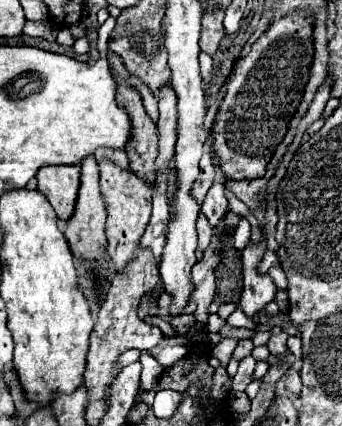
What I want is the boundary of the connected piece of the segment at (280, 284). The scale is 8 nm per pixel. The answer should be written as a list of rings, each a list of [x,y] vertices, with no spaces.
[[[280,265],[270,268],[268,274],[273,278],[278,290],[288,290],[287,278]]]

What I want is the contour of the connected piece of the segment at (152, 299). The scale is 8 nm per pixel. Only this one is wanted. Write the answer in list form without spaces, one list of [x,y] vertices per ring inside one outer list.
[[[158,282],[156,288],[148,290],[148,294],[144,294],[144,298],[140,300],[140,306],[138,306],[138,314],[140,314],[142,320],[158,316],[158,298],[160,298],[160,294],[162,294],[162,282]]]

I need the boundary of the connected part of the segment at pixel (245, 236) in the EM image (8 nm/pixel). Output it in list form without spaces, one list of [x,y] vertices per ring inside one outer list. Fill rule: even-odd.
[[[242,218],[234,232],[234,248],[240,252],[240,250],[244,250],[244,244],[248,244],[248,242],[250,242],[250,224],[246,218]]]

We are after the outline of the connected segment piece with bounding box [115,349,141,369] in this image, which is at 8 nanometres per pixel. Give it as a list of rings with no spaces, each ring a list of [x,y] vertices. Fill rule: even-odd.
[[[130,349],[122,353],[118,358],[118,364],[116,364],[115,368],[121,369],[125,366],[128,366],[134,362],[137,362],[140,357],[140,350],[138,349]]]

